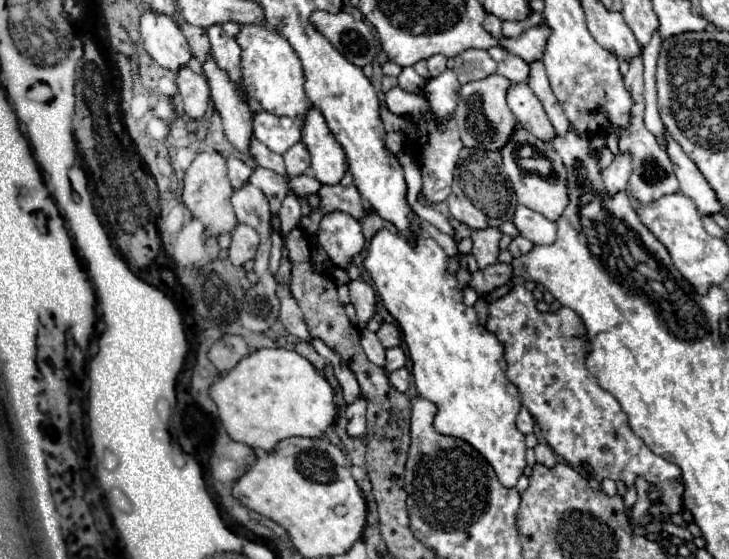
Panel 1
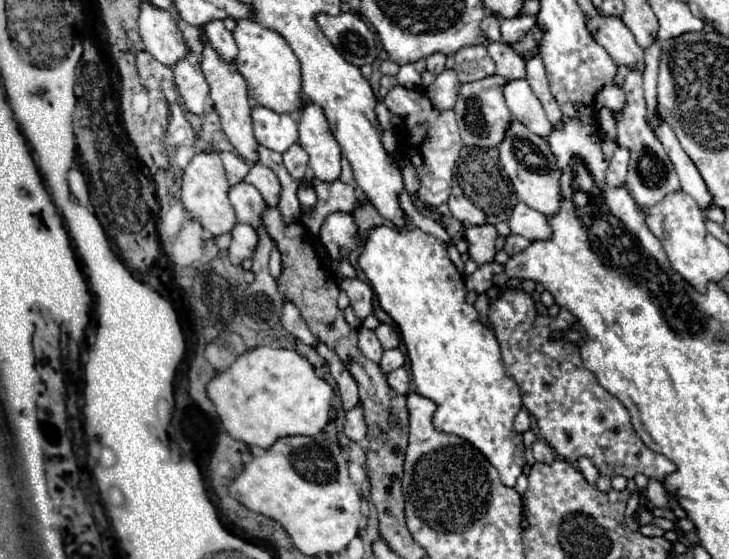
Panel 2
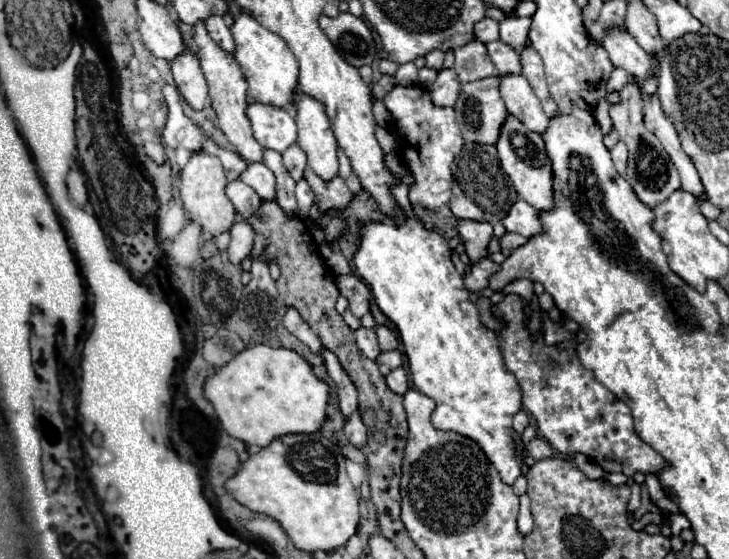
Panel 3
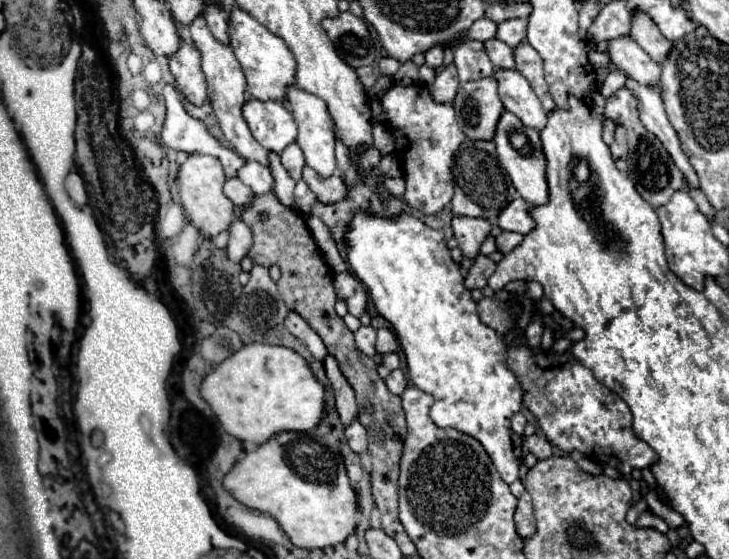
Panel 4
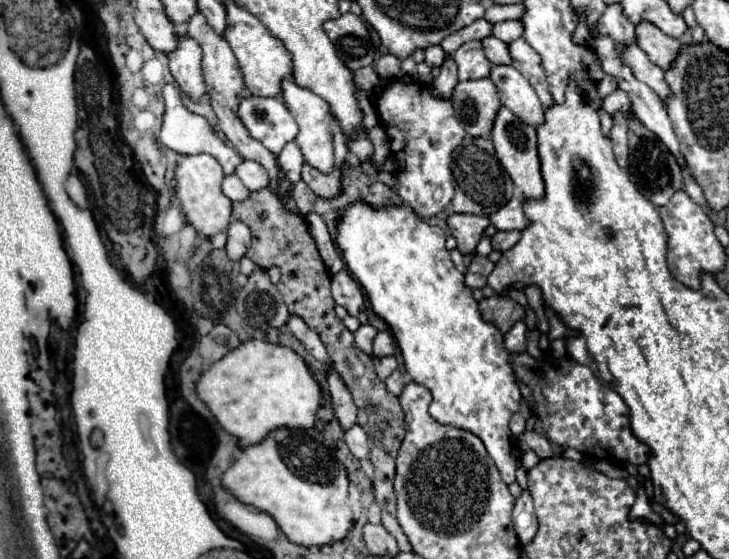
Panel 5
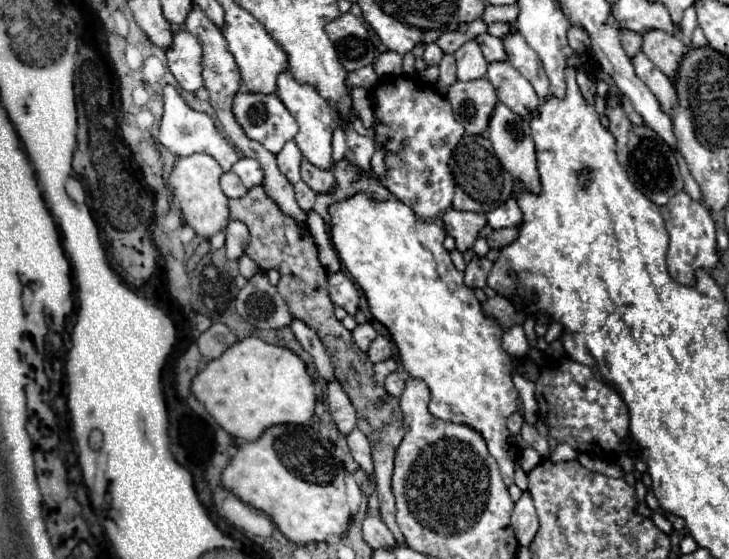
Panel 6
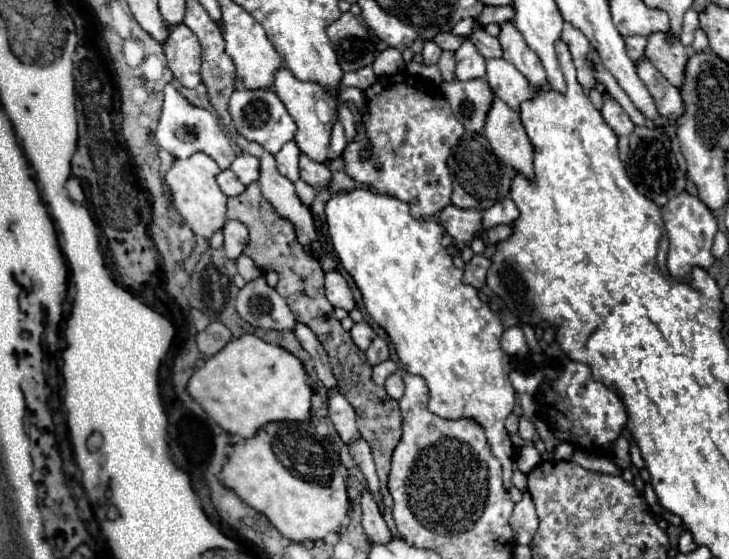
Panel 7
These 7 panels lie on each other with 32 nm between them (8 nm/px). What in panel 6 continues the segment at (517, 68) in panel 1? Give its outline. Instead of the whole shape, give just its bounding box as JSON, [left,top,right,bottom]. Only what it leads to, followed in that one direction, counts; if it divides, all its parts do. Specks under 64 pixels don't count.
[474,34,506,62]

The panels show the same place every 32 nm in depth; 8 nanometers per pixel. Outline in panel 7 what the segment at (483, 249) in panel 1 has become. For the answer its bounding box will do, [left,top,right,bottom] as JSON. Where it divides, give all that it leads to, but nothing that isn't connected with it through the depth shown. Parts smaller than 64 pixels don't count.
[440,204,482,246]

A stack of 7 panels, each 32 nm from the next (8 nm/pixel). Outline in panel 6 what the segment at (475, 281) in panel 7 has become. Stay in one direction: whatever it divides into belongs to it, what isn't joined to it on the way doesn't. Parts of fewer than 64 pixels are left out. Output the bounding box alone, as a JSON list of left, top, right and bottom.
[464,256,492,288]

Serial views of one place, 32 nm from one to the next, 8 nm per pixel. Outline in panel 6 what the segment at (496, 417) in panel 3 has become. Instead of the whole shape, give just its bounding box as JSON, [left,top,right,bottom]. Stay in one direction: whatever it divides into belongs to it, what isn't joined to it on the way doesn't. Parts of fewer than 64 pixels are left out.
[328,192,518,486]

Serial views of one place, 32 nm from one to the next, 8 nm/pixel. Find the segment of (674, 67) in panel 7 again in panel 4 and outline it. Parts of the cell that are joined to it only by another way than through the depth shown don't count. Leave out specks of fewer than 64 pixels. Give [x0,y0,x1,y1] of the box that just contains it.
[632,16,674,64]

